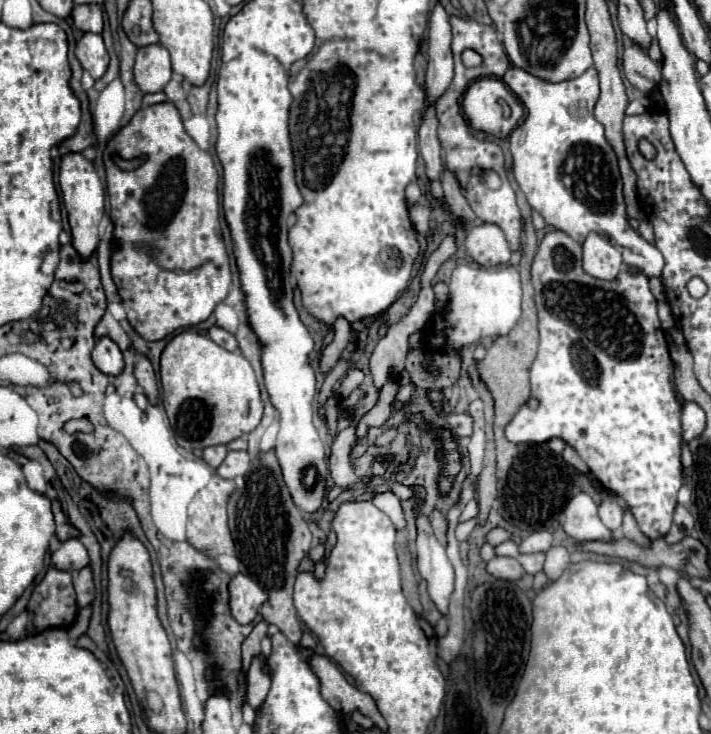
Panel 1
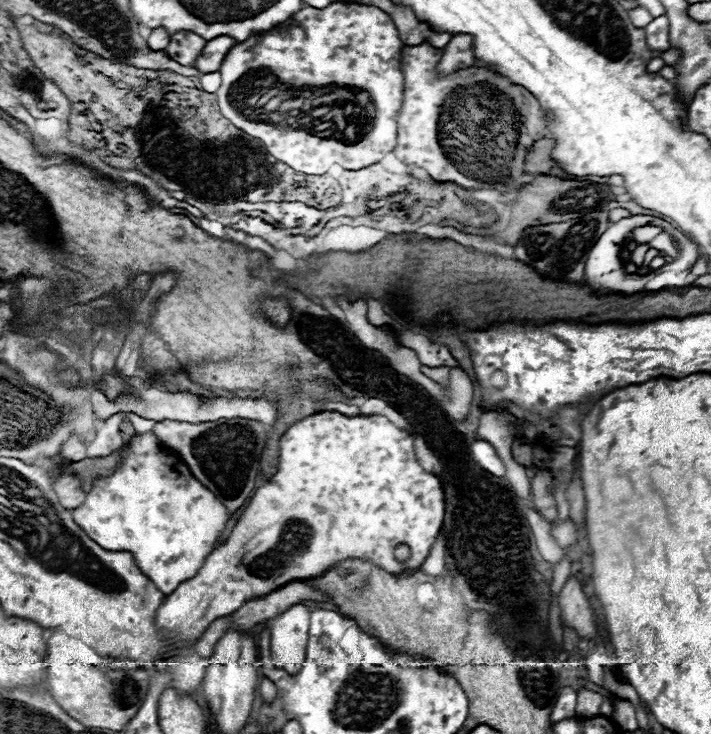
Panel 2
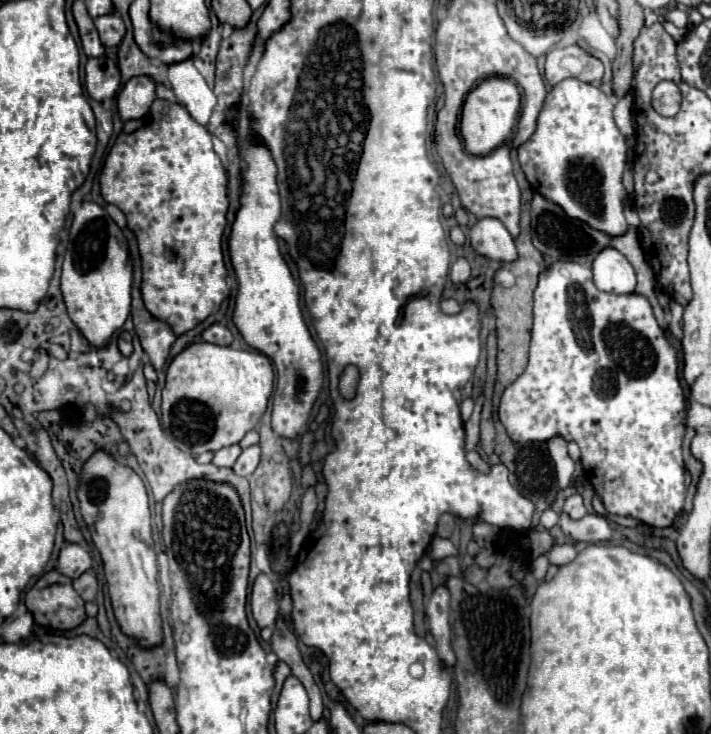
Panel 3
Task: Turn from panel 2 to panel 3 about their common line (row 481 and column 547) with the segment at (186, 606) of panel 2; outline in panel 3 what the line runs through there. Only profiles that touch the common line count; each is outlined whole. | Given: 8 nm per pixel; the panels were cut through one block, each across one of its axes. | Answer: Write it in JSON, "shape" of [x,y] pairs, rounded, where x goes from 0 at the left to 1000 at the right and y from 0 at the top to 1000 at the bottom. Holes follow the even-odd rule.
{"shape":[[[779,357],[759,373],[759,384],[751,395],[751,444],[748,444],[748,466],[745,466],[745,493],[734,512],[729,512],[706,537],[700,567],[714,594],[723,602],[762,602],[788,591],[793,599],[807,599],[819,613],[819,635],[824,649],[830,651],[838,673],[847,678],[852,695],[869,703],[889,703],[911,717],[937,719],[948,714],[951,703],[959,695],[965,657],[962,657],[962,629],[959,629],[959,597],[965,589],[965,548],[962,534],[954,518],[954,490],[948,474],[937,466],[931,447],[925,444],[914,411],[900,401],[855,401],[844,398],[833,384],[833,368],[821,365],[810,357]]]}

